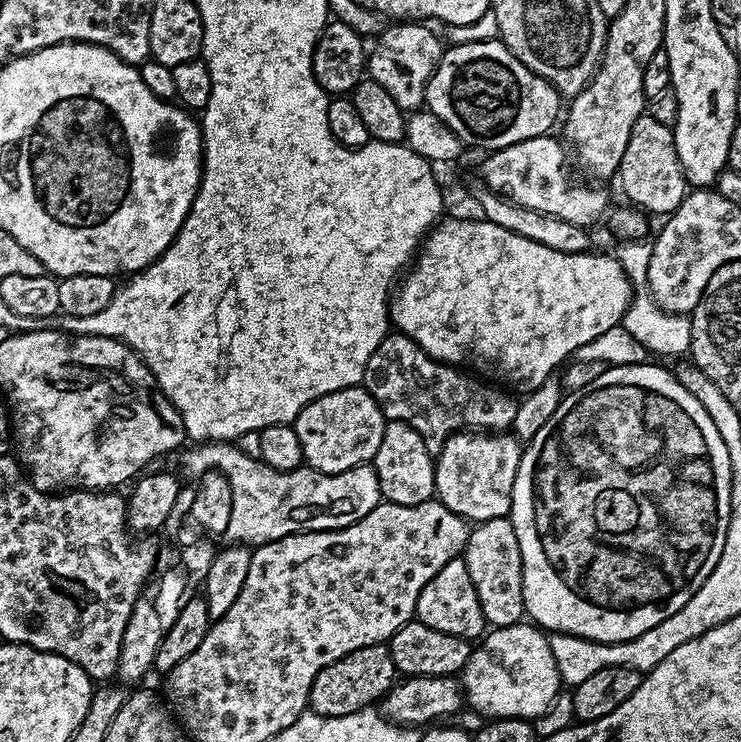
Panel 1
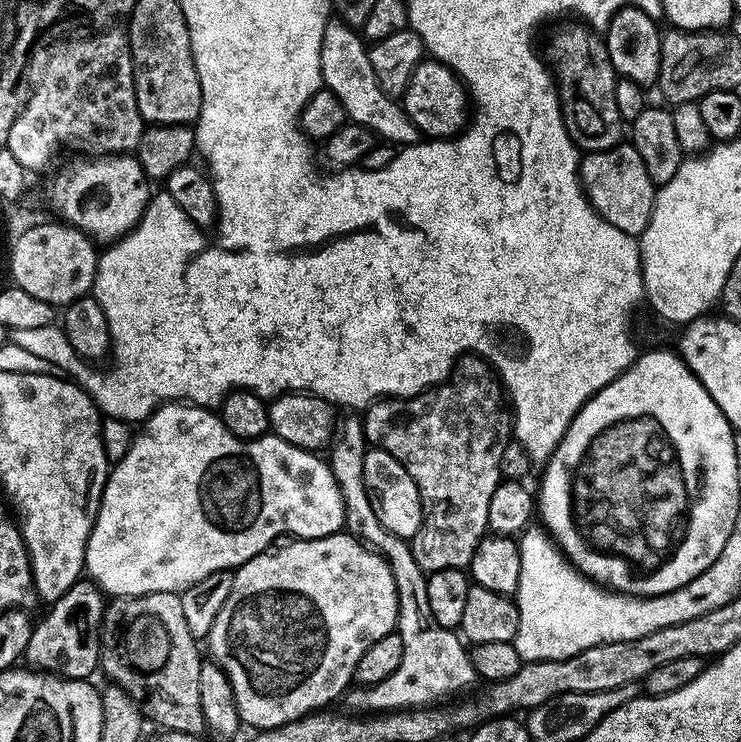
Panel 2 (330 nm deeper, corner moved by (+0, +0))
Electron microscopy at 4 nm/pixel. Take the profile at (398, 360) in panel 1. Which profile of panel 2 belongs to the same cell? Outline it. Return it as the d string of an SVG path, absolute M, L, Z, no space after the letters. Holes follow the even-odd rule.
M465 354L456 361L451 375L434 388L407 398L381 398L363 409L364 437L374 448L386 450L414 478L420 491L422 522L410 543L414 562L426 574L451 568L467 569L474 550L489 531L490 497L501 482L502 450L513 439L512 417L506 393L487 360Z

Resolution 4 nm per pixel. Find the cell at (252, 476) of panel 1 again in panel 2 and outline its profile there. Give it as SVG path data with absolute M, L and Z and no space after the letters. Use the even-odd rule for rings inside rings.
M169 402L167 404L161 404L147 420L143 421L140 433L132 440L132 445L124 452L124 457L120 461L111 465L108 473L108 481L104 487L104 493L100 499L100 509L96 515L96 521L92 527L92 533L88 539L88 545L86 546L86 554L84 555L84 572L87 579L91 583L95 584L101 592L107 594L112 598L123 598L125 596L145 596L146 594L154 594L155 592L175 592L177 594L185 592L190 586L194 586L194 582L202 582L202 578L210 578L210 574L215 572L227 572L229 570L235 570L240 565L245 564L247 560L253 560L256 556L259 556L261 552L267 552L277 543L276 539L279 538L283 532L289 532L289 537L299 538L301 540L317 540L323 536L332 536L336 532L341 531L344 528L344 503L342 502L342 494L338 490L338 482L334 478L332 473L332 467L328 464L327 459L321 458L320 460L315 451L299 448L294 446L290 442L286 442L282 438L278 438L274 435L260 436L257 440L239 440L234 434L230 434L230 430L226 430L226 426L220 421L219 415L215 411L202 408L199 406L193 406L187 402Z

